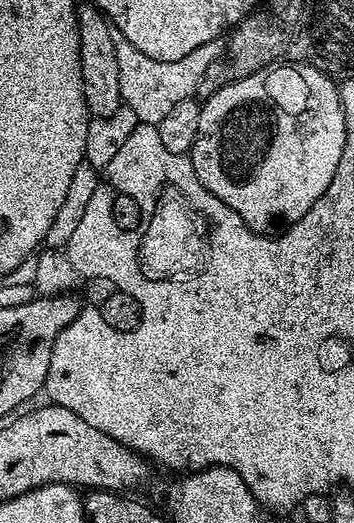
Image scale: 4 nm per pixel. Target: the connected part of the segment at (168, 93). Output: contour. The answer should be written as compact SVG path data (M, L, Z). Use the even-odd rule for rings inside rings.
M111 27L112 45L115 46L116 61L119 63L119 82L122 102L134 111L141 123L157 126L168 115L173 106L197 94L199 83L208 66L226 51L225 36L214 38L205 45L192 50L178 61L156 61L141 53L120 29Z

